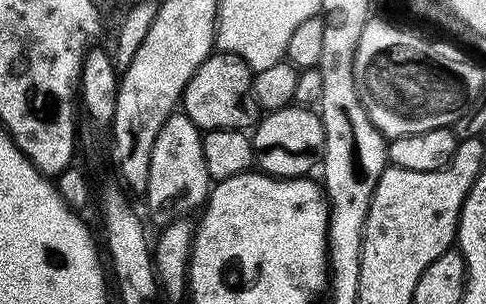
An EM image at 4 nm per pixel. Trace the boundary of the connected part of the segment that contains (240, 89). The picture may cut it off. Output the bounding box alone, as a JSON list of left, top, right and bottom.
[182,51,253,131]

